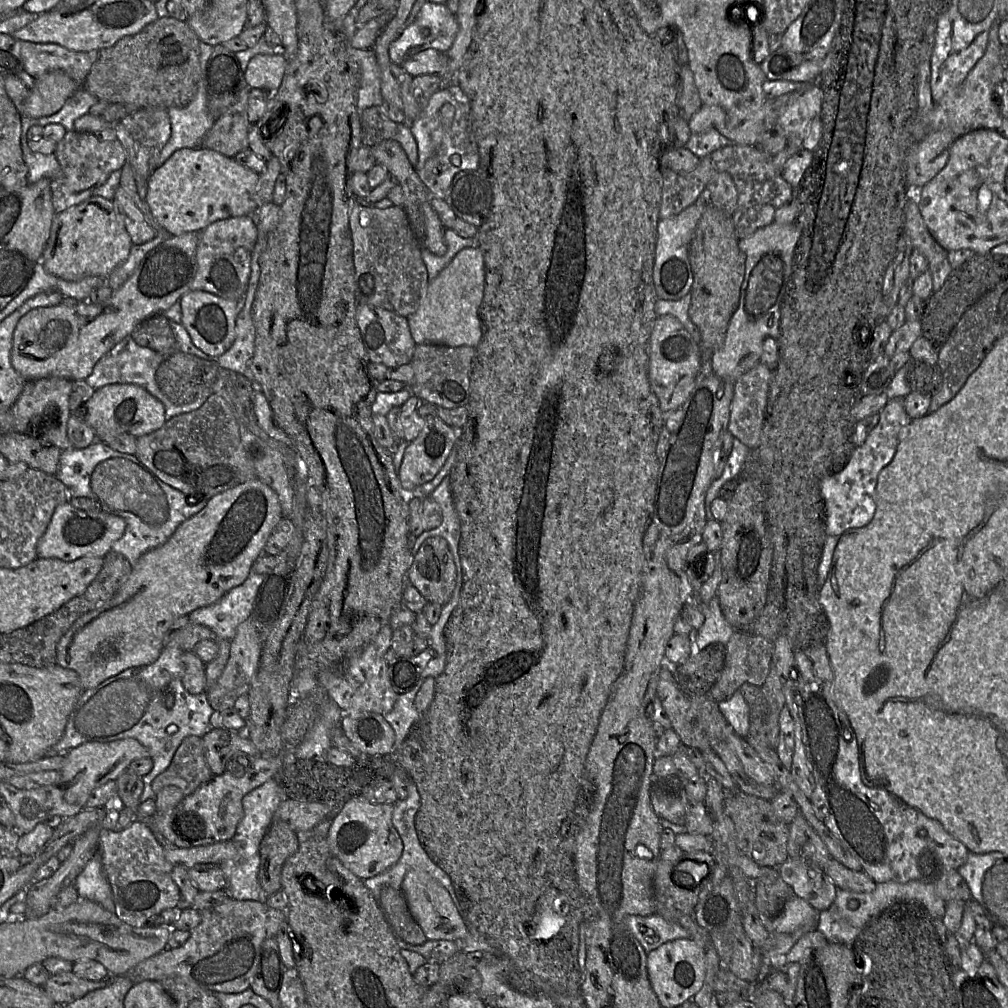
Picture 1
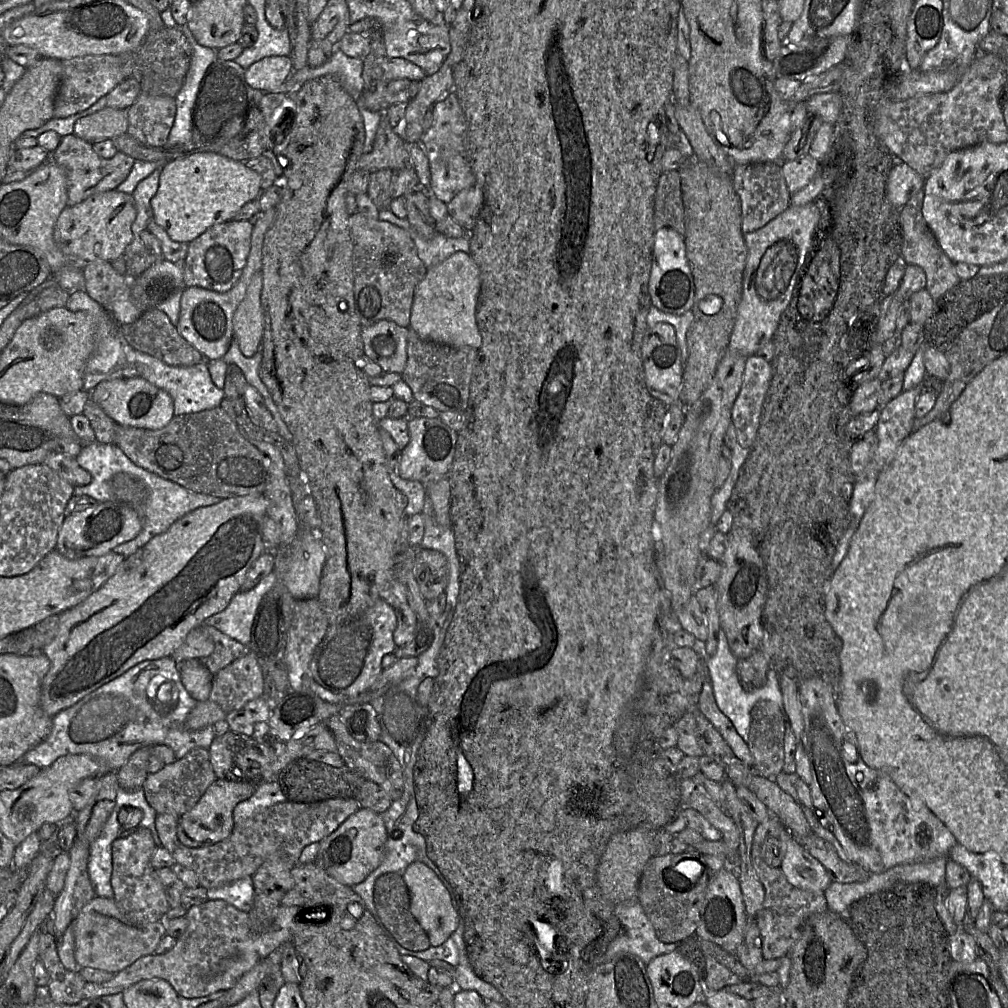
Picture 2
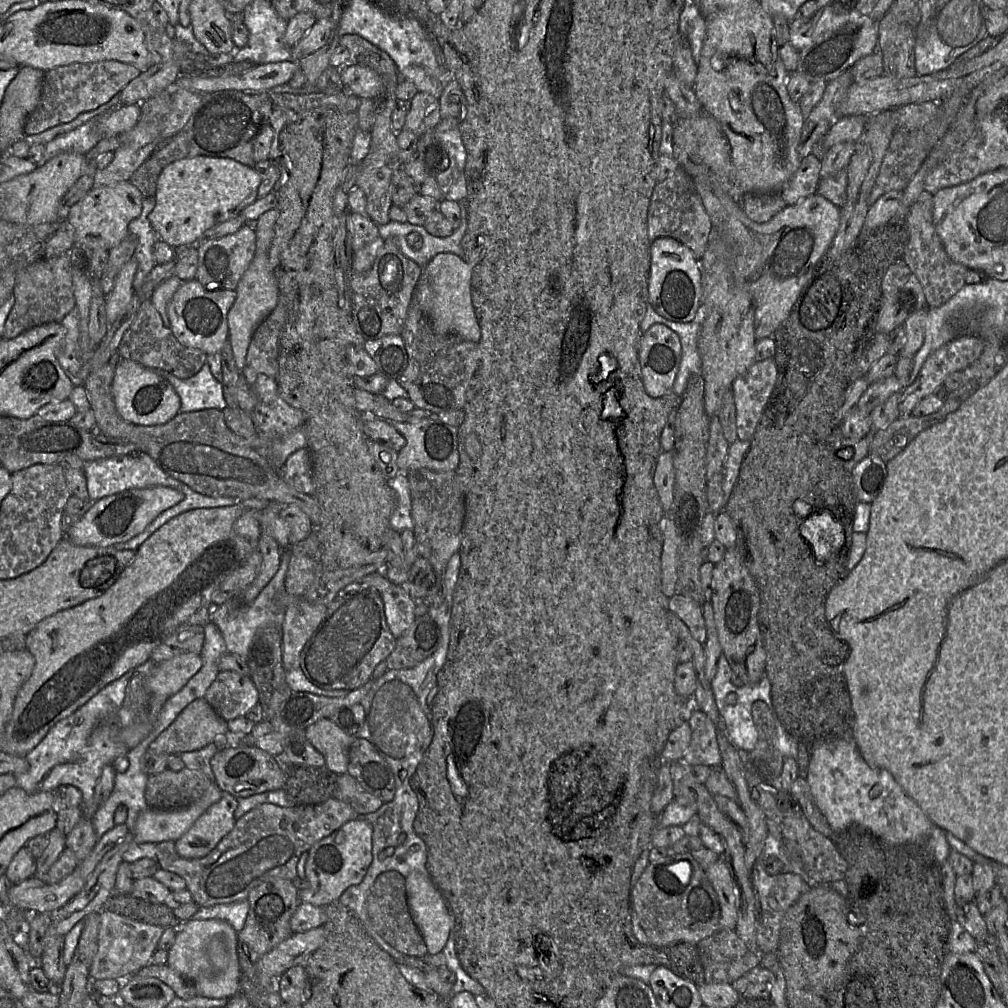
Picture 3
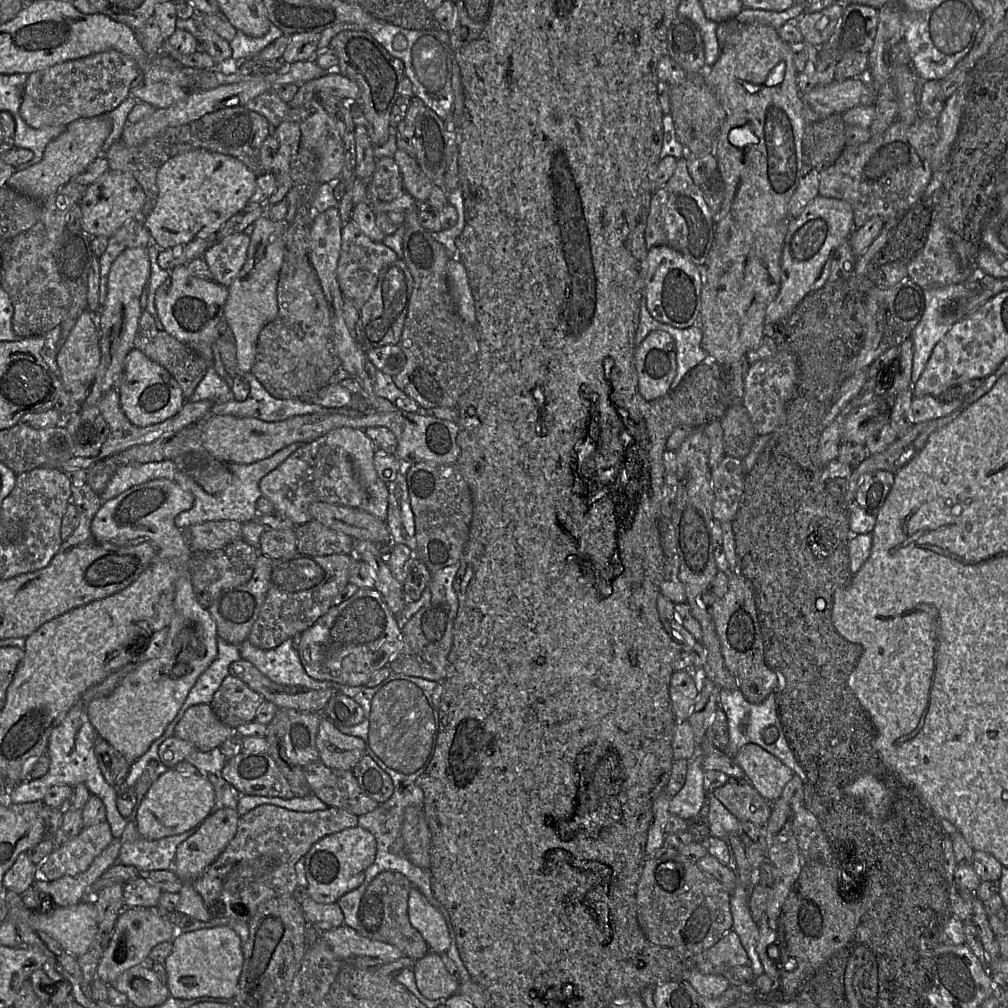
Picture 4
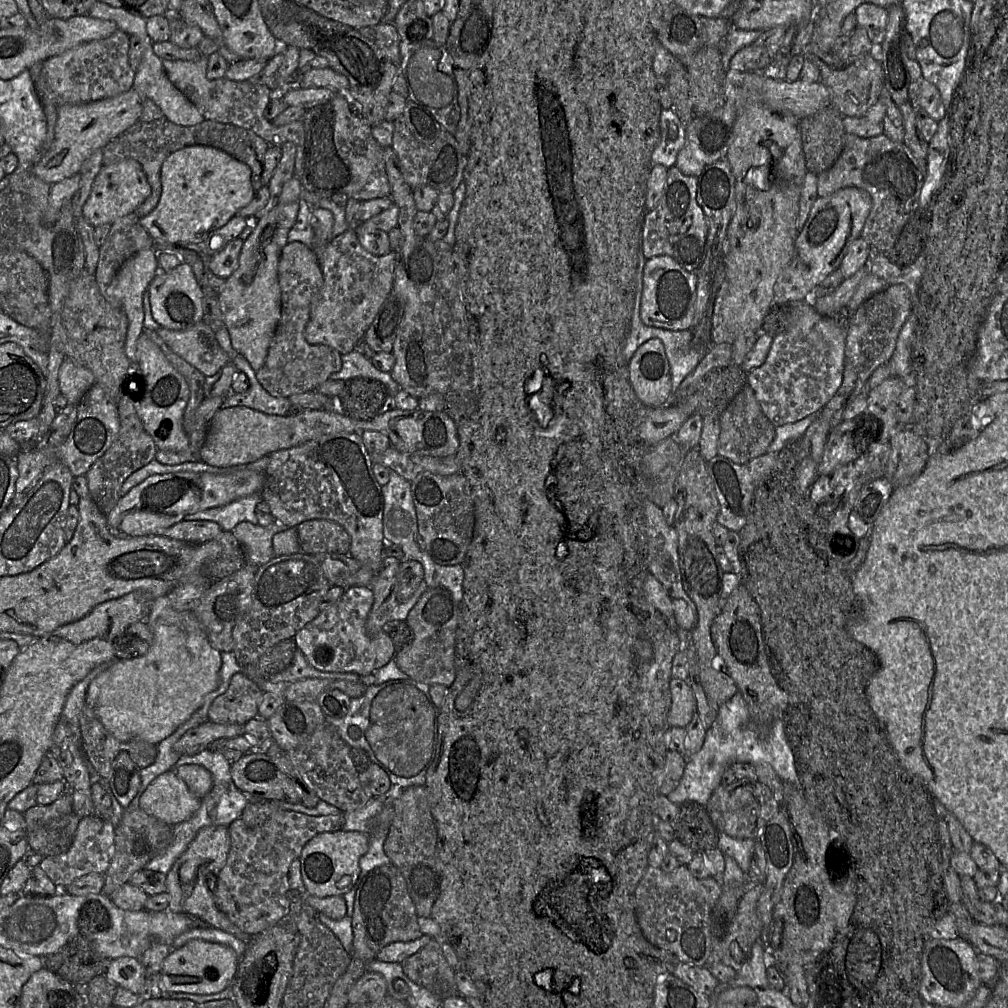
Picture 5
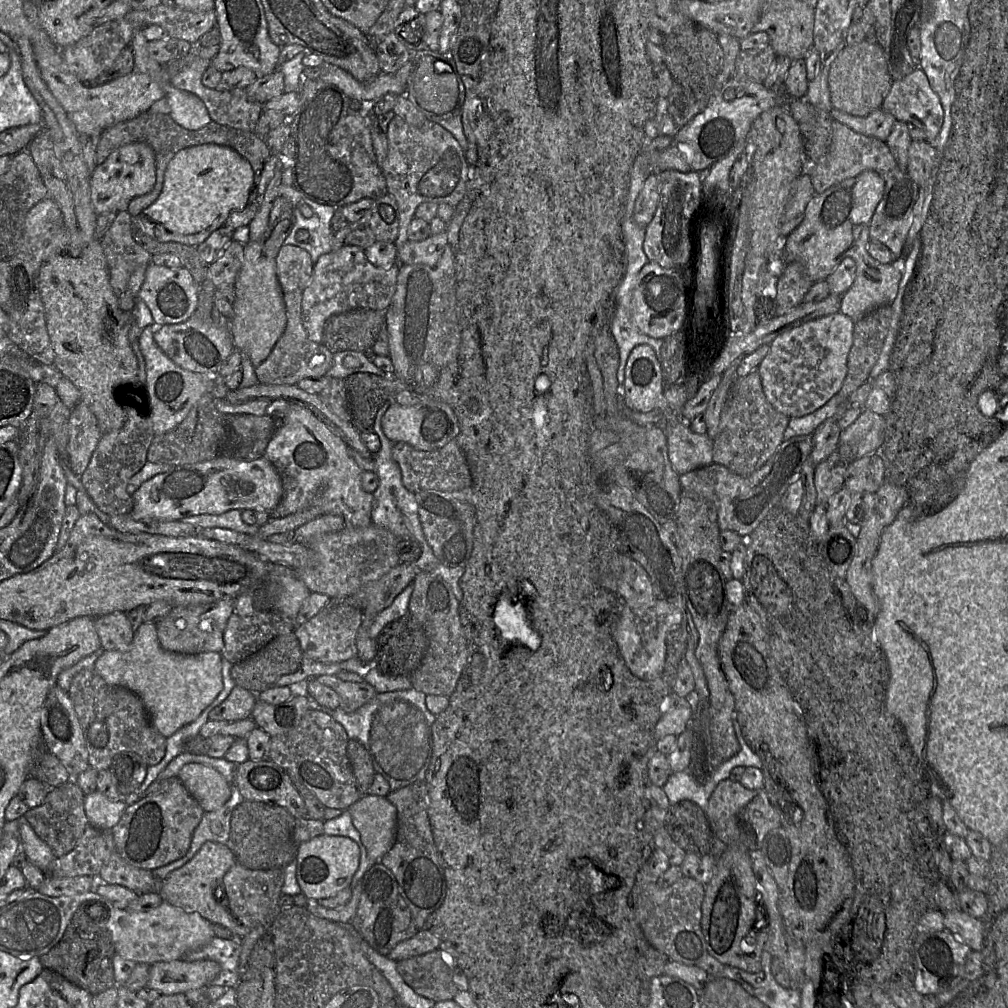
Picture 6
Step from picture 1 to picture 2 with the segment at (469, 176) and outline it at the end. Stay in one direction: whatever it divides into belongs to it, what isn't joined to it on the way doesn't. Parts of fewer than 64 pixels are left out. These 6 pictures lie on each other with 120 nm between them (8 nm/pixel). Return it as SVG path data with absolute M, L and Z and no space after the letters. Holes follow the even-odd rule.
M477 186L459 192L447 205L449 216L465 231L472 231L482 208L482 199Z

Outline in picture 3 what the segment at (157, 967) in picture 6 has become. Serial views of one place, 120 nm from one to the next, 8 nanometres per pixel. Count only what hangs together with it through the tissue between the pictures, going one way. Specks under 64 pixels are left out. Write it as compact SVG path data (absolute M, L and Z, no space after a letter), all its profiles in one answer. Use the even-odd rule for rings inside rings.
M218 918L192 920L181 927L178 925L166 964L194 985L197 996L229 999L239 993L237 944L238 932L227 921Z

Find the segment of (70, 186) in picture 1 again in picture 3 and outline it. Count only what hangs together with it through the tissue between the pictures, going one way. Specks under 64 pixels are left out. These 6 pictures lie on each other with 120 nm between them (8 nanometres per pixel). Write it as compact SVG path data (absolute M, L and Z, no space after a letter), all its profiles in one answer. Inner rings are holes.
M174 86L171 90L171 101L168 92L147 99L140 104L141 116L136 125L119 135L120 146L114 151L111 163L104 169L95 172L93 188L114 185L129 181L133 173L155 152L155 148L165 140L173 137L188 123L191 116L203 103L203 94Z

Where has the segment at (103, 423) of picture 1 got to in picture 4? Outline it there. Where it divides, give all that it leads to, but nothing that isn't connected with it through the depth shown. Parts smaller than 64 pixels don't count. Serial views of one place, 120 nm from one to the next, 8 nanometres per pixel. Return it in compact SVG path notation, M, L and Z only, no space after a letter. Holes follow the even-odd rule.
M135 348L125 359L124 372L117 391L122 411L132 424L140 427L156 425L171 418L186 402L181 387L172 375Z

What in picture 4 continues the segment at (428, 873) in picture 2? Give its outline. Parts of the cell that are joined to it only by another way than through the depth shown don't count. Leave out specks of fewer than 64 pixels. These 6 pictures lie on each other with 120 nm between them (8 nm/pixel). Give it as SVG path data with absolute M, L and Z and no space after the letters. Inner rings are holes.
M415 886L409 892L408 916L412 926L426 941L430 952L447 953L449 931L442 913Z

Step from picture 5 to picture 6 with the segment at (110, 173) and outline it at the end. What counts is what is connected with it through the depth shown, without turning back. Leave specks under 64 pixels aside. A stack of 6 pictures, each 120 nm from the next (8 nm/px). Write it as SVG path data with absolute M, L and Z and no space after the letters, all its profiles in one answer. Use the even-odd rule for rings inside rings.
M134 142L117 148L91 172L91 202L96 214L126 210L133 198L147 194L154 188L155 180L155 153L148 144Z

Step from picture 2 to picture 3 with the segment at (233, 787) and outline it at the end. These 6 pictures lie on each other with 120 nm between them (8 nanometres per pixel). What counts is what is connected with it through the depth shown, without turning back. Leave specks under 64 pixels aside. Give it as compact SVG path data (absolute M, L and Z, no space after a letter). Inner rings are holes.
M223 792L220 800L212 804L189 830L176 840L178 854L188 859L202 858L209 854L233 829L237 805L236 797Z

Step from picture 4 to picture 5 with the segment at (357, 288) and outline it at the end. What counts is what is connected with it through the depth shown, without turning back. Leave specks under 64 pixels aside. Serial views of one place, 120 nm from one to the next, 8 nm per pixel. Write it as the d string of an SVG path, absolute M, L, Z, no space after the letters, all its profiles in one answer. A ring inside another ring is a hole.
M354 228L333 238L317 255L323 285L314 295L304 336L310 344L324 344L346 354L357 348L374 317L392 292L397 252L376 256L360 244Z

